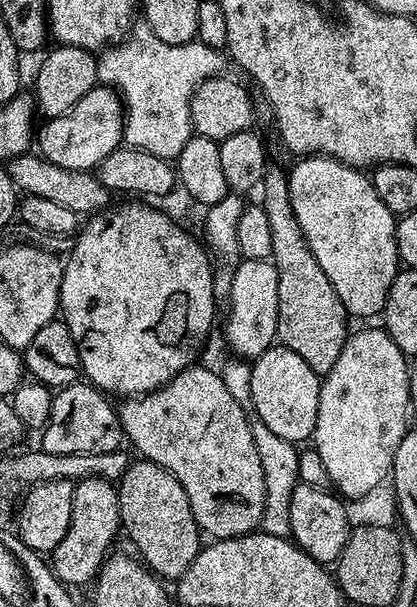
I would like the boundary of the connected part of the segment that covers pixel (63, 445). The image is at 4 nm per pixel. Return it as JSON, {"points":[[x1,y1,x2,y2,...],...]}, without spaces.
{"points":[[76,382,61,386,61,391,57,390,53,394,48,419,39,432,39,450,58,455,97,455,117,450,122,443,120,416,117,410,108,405,109,400,91,383]]}

